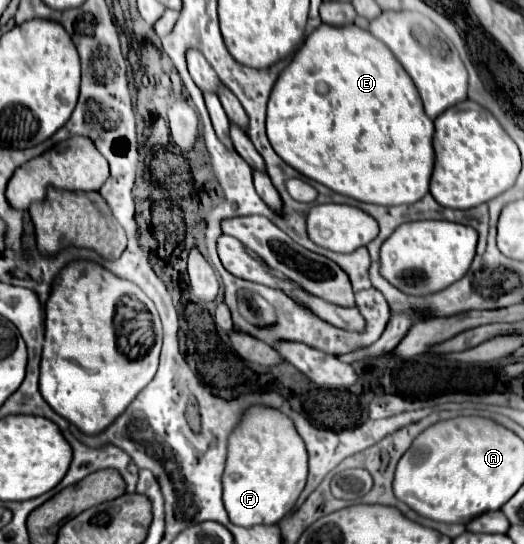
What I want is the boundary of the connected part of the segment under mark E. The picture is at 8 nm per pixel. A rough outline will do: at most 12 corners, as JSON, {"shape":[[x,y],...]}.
{"shape":[[321,24],[273,150],[359,202],[429,192],[434,120],[391,50]]}

